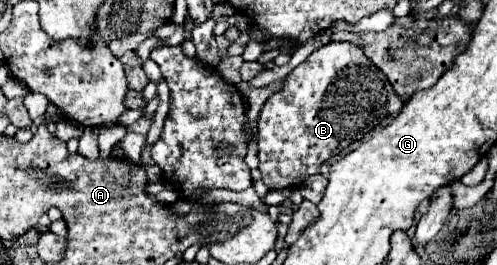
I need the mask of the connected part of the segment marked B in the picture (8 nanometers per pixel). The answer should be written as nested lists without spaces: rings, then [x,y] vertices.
[[[330,42],[330,44],[322,46],[322,48],[318,48],[318,50],[312,52],[300,66],[296,66],[296,68],[290,72],[290,76],[288,76],[286,82],[284,82],[284,88],[278,90],[276,94],[272,94],[272,96],[266,100],[264,108],[260,110],[260,118],[258,118],[258,158],[260,158],[262,182],[268,186],[268,190],[282,190],[282,188],[288,188],[288,186],[300,186],[300,184],[304,184],[308,176],[318,174],[320,164],[324,164],[324,162],[330,158],[330,154],[342,152],[346,146],[350,146],[352,142],[360,140],[360,138],[362,138],[364,134],[368,134],[372,128],[380,126],[386,118],[396,116],[402,108],[404,108],[402,98],[394,92],[390,80],[382,74],[382,70],[378,70],[378,68],[364,56],[362,48],[358,48],[356,44],[350,44],[350,42]]]

